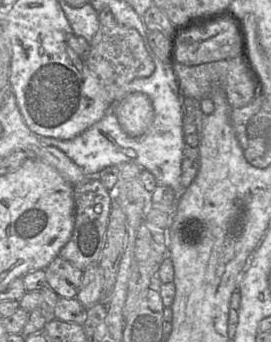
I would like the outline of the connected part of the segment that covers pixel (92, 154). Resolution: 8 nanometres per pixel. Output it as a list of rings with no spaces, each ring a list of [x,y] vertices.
[[[144,43],[144,46],[155,65],[153,74],[149,77],[135,78],[121,87],[115,95],[115,103],[133,92],[142,92],[150,98],[154,109],[154,118],[143,135],[139,137],[127,135],[121,128],[117,116],[113,112],[113,105],[111,105],[101,120],[72,139],[61,140],[41,135],[38,135],[37,138],[43,145],[60,149],[82,169],[86,176],[98,176],[98,173],[106,166],[133,162],[142,169],[150,171],[155,177],[157,186],[169,186],[176,192],[183,192],[185,189],[181,185],[181,163],[185,145],[182,126],[183,96],[177,77],[168,61],[162,62],[149,43]]]

